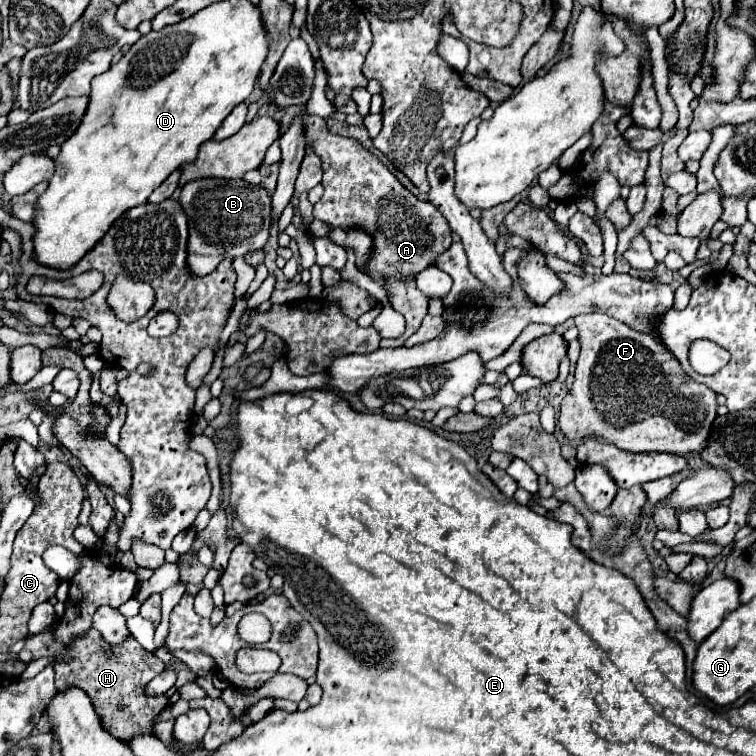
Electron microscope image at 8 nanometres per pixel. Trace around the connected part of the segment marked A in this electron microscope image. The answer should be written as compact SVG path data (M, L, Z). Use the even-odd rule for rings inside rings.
M305 116L303 120L305 130L307 130L307 144L315 148L315 152L321 156L323 160L323 188L325 194L323 198L315 204L313 208L313 216L343 228L343 230L365 230L371 234L373 238L373 250L367 258L365 270L367 274L381 286L387 290L387 280L391 278L407 278L407 276L417 276L419 270L425 270L429 266L435 264L435 258L439 254L443 254L447 250L447 246L451 246L451 228L447 226L447 220L443 218L443 214L439 214L439 210L435 210L435 206L431 206L429 200L419 200L415 198L391 172L385 164L381 164L381 160L369 152L359 140L355 138L345 138L345 136L335 136L329 134L325 120L319 116Z

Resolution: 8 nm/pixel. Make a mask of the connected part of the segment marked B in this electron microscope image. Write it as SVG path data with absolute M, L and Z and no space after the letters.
M201 178L183 186L179 202L189 218L187 268L193 274L209 274L225 256L243 256L251 250L263 248L269 240L271 198L267 190L261 186L253 186L245 180Z

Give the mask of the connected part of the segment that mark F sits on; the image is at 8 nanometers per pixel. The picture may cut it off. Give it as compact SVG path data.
M607 314L575 316L579 328L581 356L575 366L575 380L569 394L561 402L559 428L569 442L599 438L627 452L699 452L707 444L711 424L717 416L715 392L689 378L675 354L667 350L655 336L631 330L627 324Z

